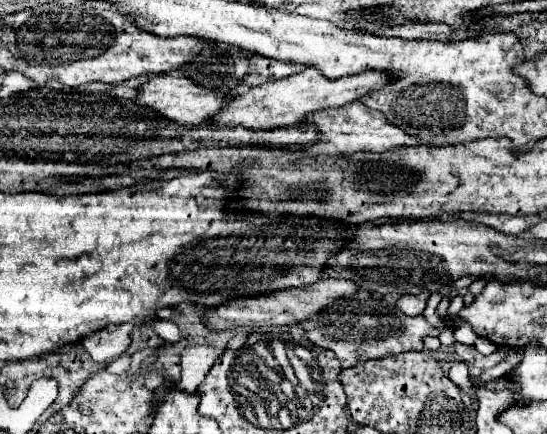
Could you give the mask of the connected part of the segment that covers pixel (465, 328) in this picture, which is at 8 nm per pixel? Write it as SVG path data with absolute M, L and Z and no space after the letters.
M460 321L457 324L457 333L454 333L454 337L459 343L464 343L466 345L474 345L477 339L477 335L473 331L471 325L465 321Z

